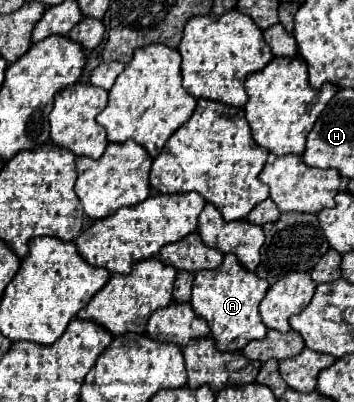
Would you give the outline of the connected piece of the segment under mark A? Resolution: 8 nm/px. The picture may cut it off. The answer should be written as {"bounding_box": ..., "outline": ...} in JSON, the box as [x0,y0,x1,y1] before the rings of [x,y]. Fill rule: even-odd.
{"bounding_box":[192,253,268,351],"outline":[[[232,253],[224,255],[224,261],[216,269],[204,269],[196,273],[192,287],[192,309],[204,317],[210,325],[210,335],[214,337],[218,349],[222,351],[240,351],[252,339],[266,337],[266,325],[260,319],[258,305],[268,289],[268,281],[260,279],[254,271],[248,271],[240,265],[238,257]]]}

